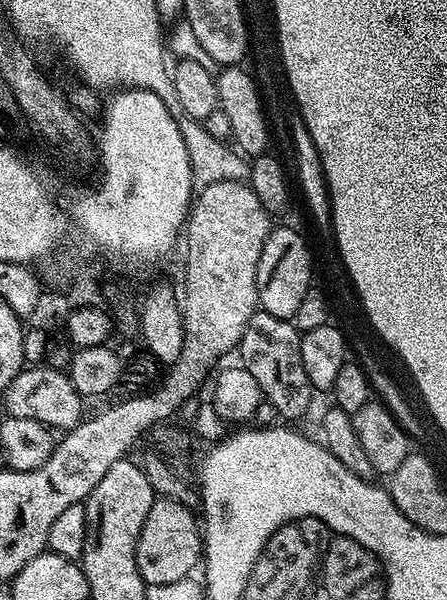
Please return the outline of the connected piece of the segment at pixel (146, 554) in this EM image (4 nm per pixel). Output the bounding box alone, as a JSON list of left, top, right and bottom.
[135,498,202,584]

